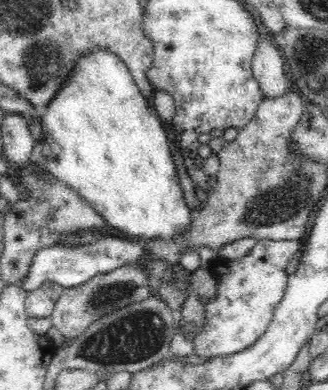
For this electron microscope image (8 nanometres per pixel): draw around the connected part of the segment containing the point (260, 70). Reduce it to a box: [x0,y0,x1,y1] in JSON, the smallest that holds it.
[252,34,287,96]

